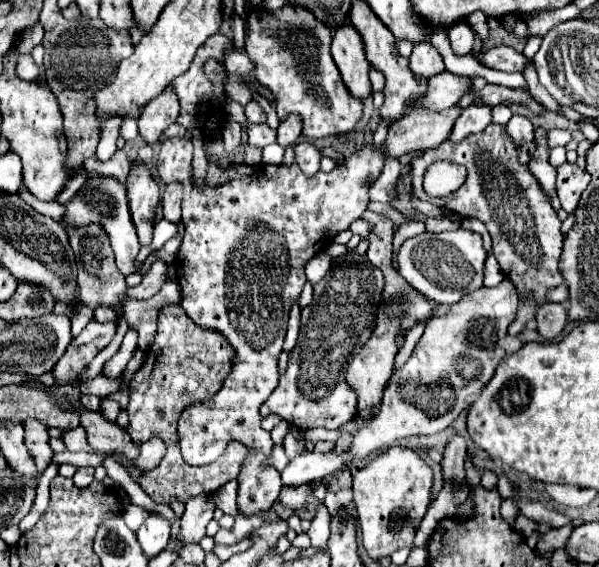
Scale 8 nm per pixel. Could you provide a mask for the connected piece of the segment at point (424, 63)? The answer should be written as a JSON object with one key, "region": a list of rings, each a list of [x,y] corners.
{"region":[[[416,44],[410,56],[410,70],[416,76],[424,76],[430,78],[438,72],[444,72],[444,62],[442,56],[438,54],[438,50],[430,44]]]}

